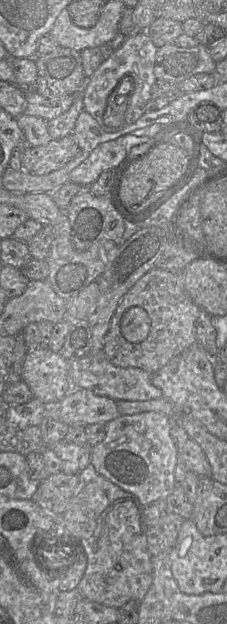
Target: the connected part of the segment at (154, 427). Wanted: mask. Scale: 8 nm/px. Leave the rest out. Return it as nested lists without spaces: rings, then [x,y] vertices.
[[[145,411],[134,415],[123,415],[106,424],[106,436],[91,449],[90,472],[99,474],[137,497],[145,507],[158,499],[166,499],[177,486],[175,467],[177,448],[172,440],[170,429],[172,420],[165,414]]]

